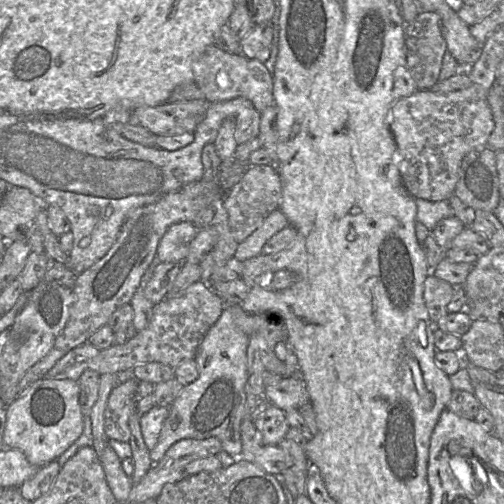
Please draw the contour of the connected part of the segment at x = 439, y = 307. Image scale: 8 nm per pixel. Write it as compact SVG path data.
M429 274L424 282L423 298L429 317L437 323L448 314L447 306L452 300L455 287L450 283Z

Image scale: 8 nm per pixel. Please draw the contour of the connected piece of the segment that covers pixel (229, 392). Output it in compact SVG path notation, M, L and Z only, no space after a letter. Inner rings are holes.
M224 308L219 319L208 330L198 347L195 356L198 378L183 386L169 406L169 415L163 422L158 441L149 451L152 462L159 462L177 441L209 437L218 438L223 451L235 458L241 457L240 427L246 404L245 384L249 338L237 327L230 312Z

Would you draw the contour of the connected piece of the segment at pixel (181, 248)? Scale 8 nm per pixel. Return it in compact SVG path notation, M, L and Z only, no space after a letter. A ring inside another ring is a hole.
M188 222L173 224L161 238L156 252L158 262L185 261L190 243L197 233L196 227Z

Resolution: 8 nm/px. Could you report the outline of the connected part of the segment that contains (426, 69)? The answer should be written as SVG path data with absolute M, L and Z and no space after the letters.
M421 11L417 17L405 25L406 64L419 90L429 90L439 79L442 60L447 51L446 40L441 30L440 16L434 12Z

